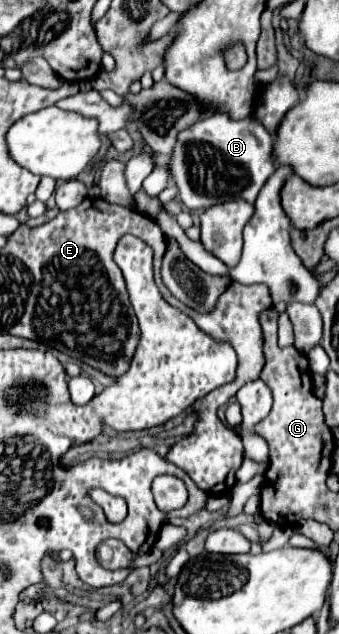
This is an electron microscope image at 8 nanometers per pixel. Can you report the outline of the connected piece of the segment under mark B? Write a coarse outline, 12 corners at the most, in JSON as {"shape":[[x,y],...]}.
{"shape":[[254,114],[180,130],[168,172],[190,210],[254,204],[276,170]]}

